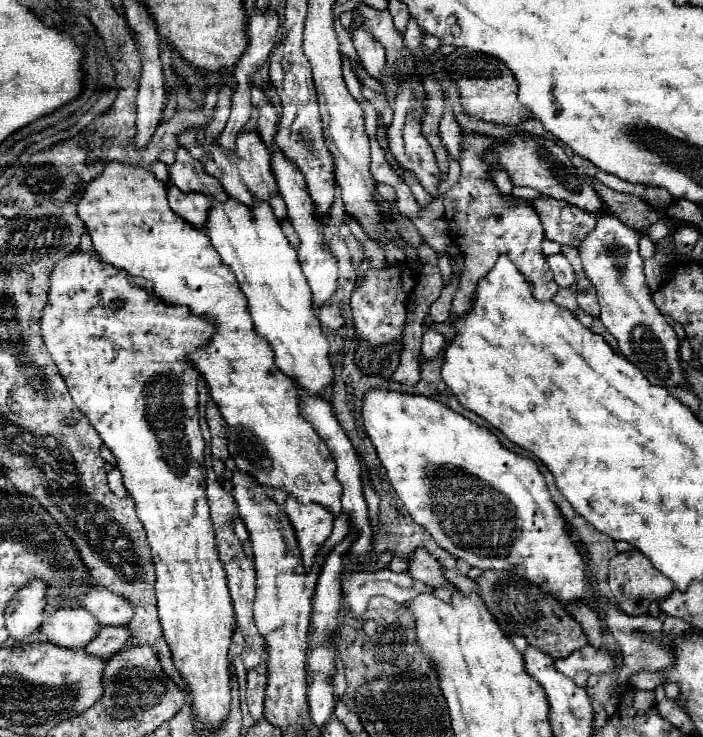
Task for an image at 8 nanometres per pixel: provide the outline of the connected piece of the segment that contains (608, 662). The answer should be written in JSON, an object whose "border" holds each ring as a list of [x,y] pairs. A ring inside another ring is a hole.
{"border":[[[588,643],[580,651],[574,651],[570,657],[558,659],[556,669],[562,675],[570,677],[576,685],[586,687],[586,681],[590,675],[614,673],[616,661],[614,661],[614,655],[606,647],[592,647]]]}

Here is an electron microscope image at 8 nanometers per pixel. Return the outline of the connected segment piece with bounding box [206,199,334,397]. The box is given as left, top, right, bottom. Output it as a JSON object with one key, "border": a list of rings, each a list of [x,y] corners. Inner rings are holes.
{"border":[[[210,199],[210,203],[212,211],[208,215],[206,233],[212,247],[222,257],[222,263],[236,275],[248,299],[248,311],[254,319],[256,333],[268,339],[276,353],[276,367],[308,393],[328,397],[328,387],[334,383],[328,341],[314,313],[312,293],[300,269],[298,255],[284,237],[272,207],[266,201],[246,207],[236,199],[228,199],[226,203],[214,203]]]}

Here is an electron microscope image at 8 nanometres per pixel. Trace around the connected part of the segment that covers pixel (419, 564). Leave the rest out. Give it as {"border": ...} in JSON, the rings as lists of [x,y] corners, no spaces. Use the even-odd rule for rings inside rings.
{"border":[[[418,549],[412,559],[410,559],[410,569],[408,569],[408,575],[412,575],[416,581],[422,581],[422,583],[428,583],[432,587],[440,587],[440,585],[446,585],[448,581],[444,579],[444,567],[424,549]]]}

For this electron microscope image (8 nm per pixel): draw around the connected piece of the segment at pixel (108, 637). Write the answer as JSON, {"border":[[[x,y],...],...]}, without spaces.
{"border":[[[104,627],[100,635],[88,647],[84,647],[84,651],[96,657],[110,659],[128,645],[132,645],[132,635],[128,627]]]}

